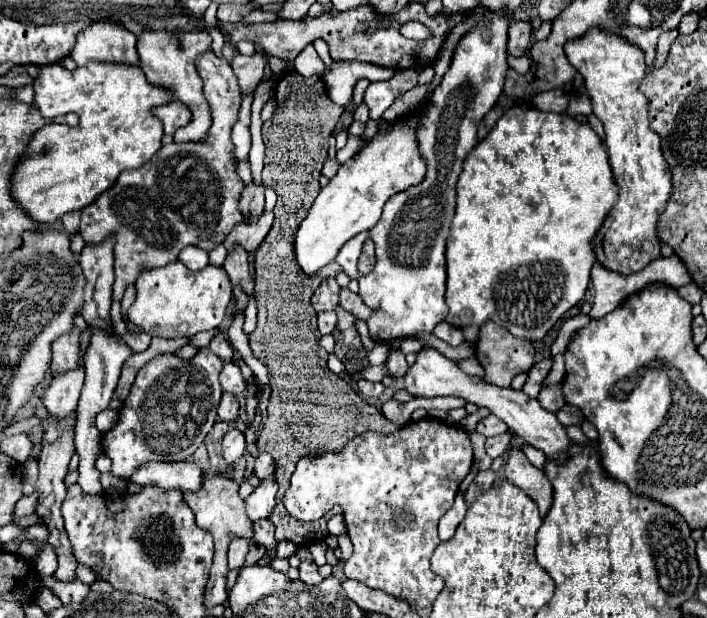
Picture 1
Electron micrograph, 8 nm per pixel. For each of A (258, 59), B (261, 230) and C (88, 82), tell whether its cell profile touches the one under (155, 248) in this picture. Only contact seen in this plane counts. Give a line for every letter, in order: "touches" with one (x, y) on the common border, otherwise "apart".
A: touches (236, 79)
B: touches (231, 230)
C: touches (119, 175)

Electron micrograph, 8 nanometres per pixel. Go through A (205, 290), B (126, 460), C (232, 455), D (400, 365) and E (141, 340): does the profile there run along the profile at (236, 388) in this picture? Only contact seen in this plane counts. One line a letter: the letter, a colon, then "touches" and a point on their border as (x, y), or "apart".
A: apart
B: touches (219, 378)
C: apart
D: apart
E: apart

